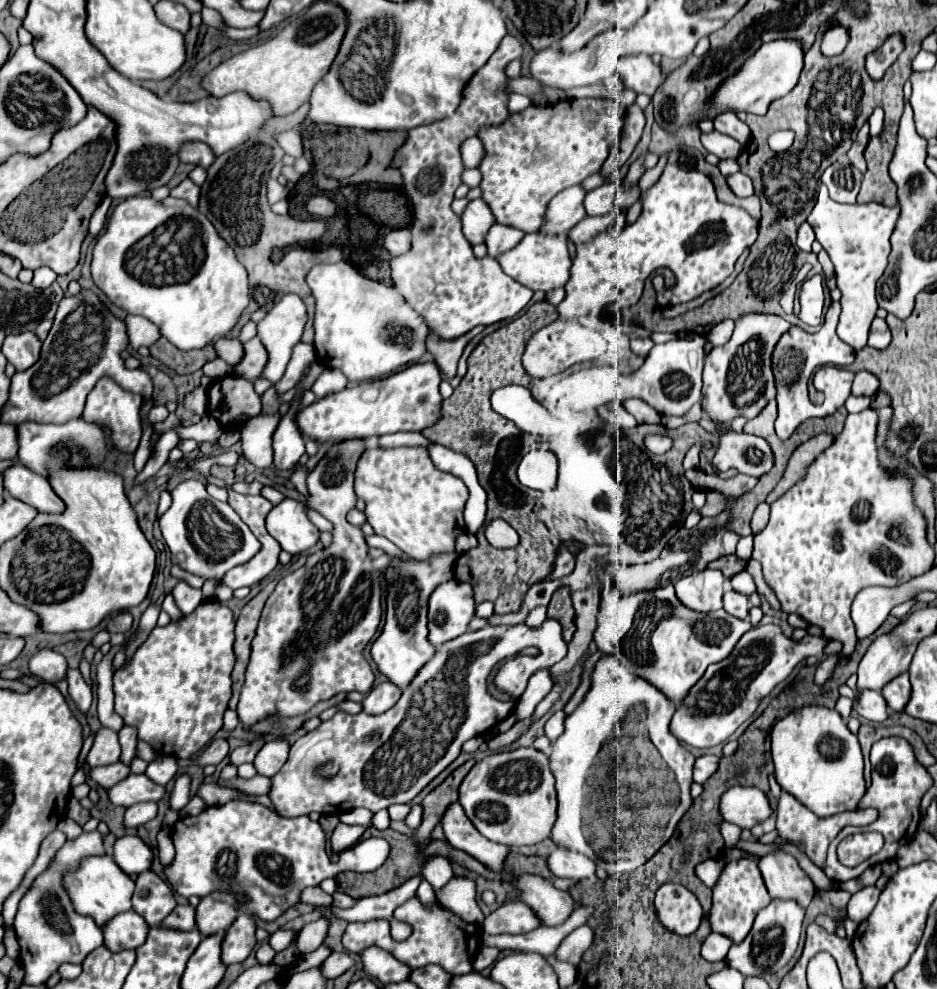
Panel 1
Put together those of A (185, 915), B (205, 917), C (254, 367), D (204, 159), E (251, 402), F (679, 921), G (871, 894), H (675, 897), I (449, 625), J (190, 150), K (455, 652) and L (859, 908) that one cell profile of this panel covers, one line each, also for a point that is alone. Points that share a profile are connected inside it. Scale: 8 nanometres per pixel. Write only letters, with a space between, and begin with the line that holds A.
A
B
C
D J
E
F H
G L
I
K

